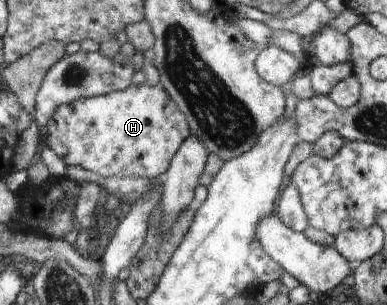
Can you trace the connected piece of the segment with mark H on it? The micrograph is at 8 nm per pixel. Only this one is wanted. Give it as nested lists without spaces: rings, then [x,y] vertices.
[[[131,85],[123,91],[109,95],[77,99],[69,105],[61,105],[46,124],[47,134],[43,143],[49,146],[67,166],[79,166],[97,177],[135,177],[135,179],[157,179],[165,175],[172,158],[183,141],[190,137],[187,121],[179,107],[159,85]]]

